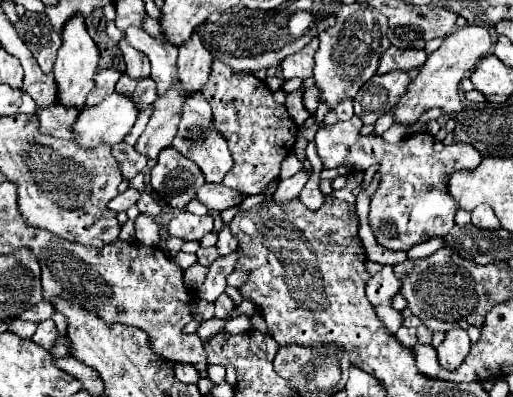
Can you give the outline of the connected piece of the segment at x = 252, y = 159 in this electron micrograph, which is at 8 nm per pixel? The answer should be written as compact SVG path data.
M214 60L210 80L202 88L204 98L212 106L214 128L228 140L234 160L233 168L222 183L229 188L238 188L244 194L260 194L280 174L280 162L292 152L298 126L288 114L284 104L278 104L266 82L258 80L252 72L232 72L220 60Z

